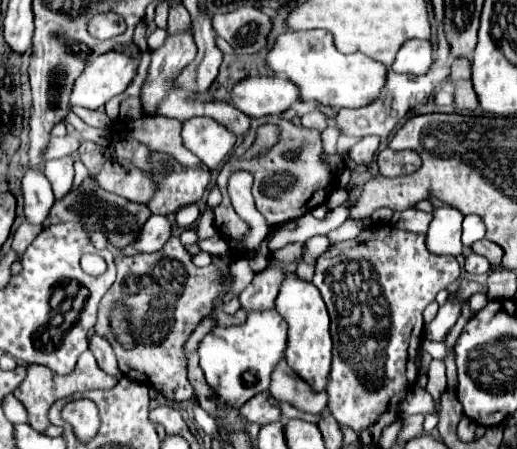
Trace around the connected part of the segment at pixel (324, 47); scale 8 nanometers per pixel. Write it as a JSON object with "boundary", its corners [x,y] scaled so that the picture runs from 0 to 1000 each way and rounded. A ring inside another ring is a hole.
{"boundary":[[[555,69],[532,87],[532,100],[513,127],[528,163],[551,167],[578,194],[582,225],[613,225],[632,238],[702,238],[733,216],[745,185],[745,145],[698,122],[663,122],[648,109],[644,82],[632,69]]]}

